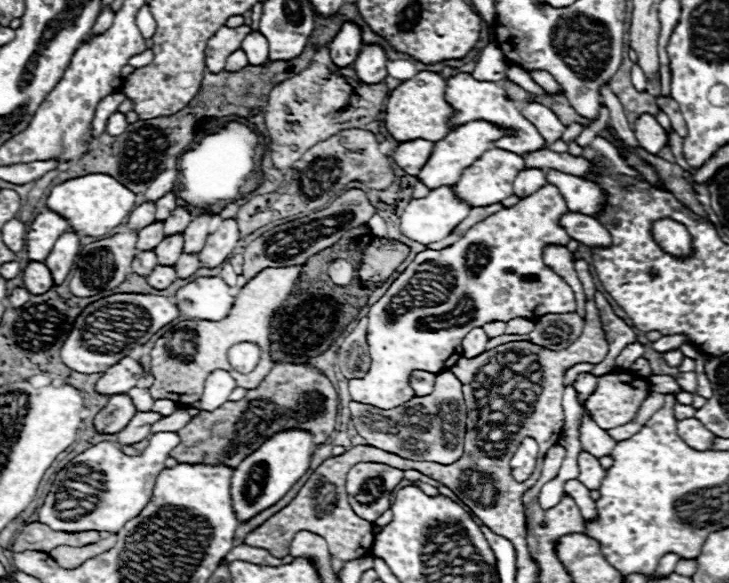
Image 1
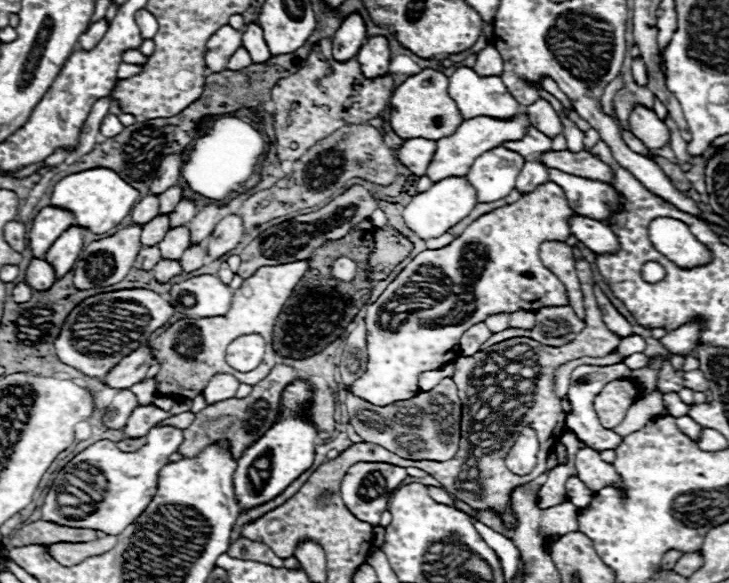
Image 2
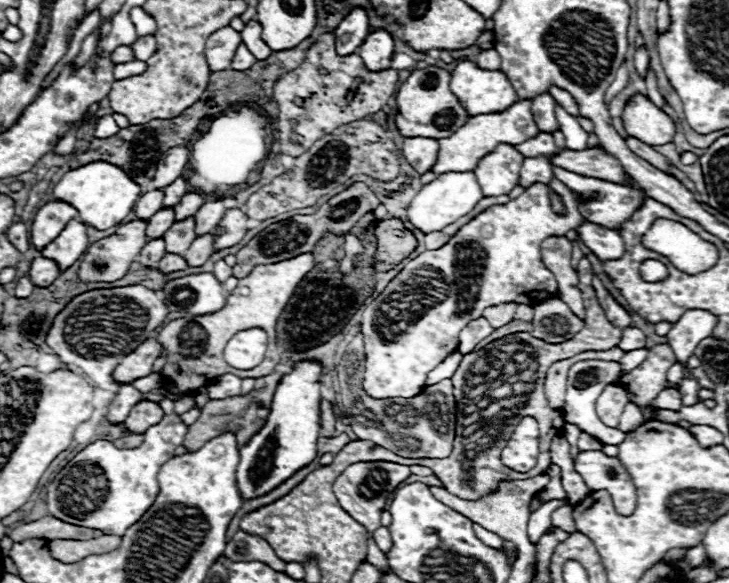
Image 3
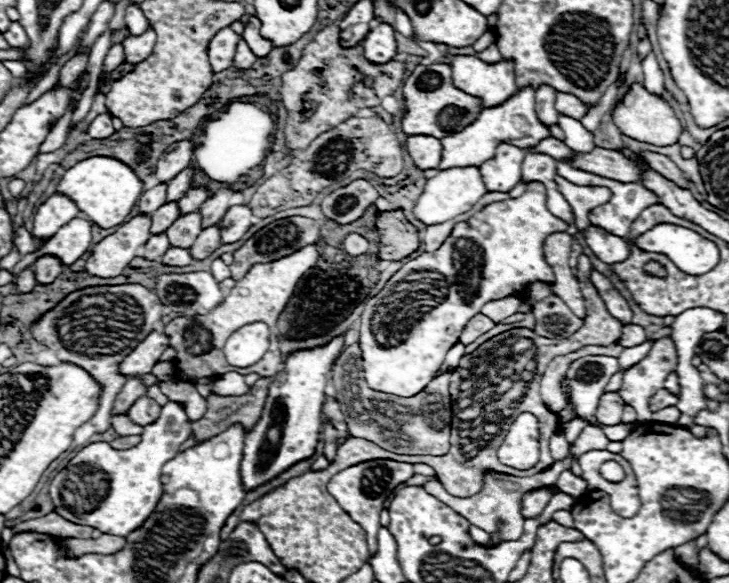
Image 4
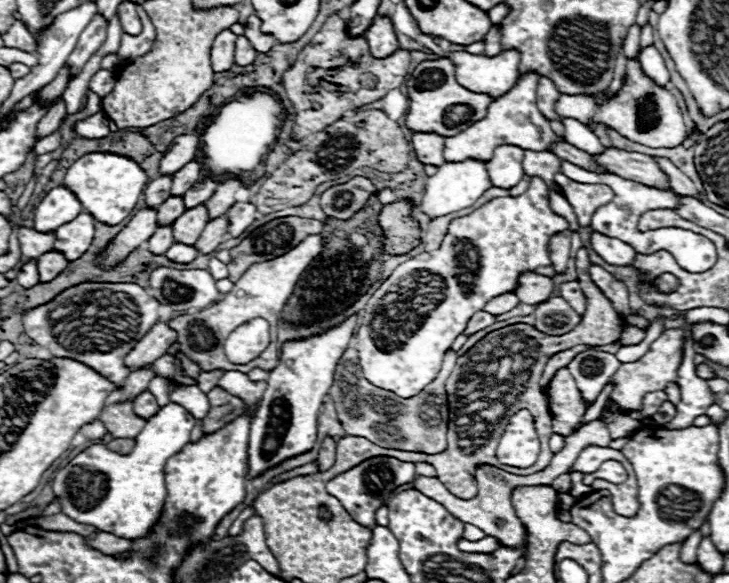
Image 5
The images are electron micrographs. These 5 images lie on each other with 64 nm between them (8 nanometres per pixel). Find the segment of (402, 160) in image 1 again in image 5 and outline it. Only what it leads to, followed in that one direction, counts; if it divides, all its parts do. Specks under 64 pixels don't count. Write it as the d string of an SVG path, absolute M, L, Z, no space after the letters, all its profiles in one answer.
M416 132L410 142L422 164L434 164L434 166L444 164L444 136L434 132L430 134Z

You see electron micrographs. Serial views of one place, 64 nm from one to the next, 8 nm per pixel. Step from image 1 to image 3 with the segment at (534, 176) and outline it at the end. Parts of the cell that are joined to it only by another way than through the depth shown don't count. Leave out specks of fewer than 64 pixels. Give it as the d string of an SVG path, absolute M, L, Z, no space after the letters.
M538 156L538 158L524 158L524 164L522 164L522 170L520 170L520 180L518 184L528 188L530 184L534 182L544 182L544 184L550 184L552 178L554 178L554 172L552 172L552 164L548 160L548 156Z

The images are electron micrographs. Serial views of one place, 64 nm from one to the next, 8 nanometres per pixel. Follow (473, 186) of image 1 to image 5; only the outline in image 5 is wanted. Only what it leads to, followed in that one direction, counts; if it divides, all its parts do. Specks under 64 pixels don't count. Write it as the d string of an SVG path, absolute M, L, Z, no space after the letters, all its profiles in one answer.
M508 144L498 146L494 150L494 156L486 162L486 170L490 174L492 186L498 186L498 188L516 186L520 182L520 178L524 176L522 160L524 160L522 148L508 146Z

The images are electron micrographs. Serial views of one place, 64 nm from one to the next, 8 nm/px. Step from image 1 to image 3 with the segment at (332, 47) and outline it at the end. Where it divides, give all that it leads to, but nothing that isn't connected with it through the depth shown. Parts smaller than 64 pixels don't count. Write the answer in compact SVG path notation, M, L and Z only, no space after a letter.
M358 6L354 8L334 30L336 34L336 52L338 54L352 54L356 48L366 40L370 34L368 28L368 12Z

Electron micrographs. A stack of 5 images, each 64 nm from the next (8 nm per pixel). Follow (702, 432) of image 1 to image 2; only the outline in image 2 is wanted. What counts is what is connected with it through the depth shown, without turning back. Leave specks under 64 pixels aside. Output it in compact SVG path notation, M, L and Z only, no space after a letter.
M680 416L680 418L676 418L676 426L678 426L684 434L688 434L692 440L696 440L696 442L698 442L700 424L696 424L692 418L688 418L688 416Z

